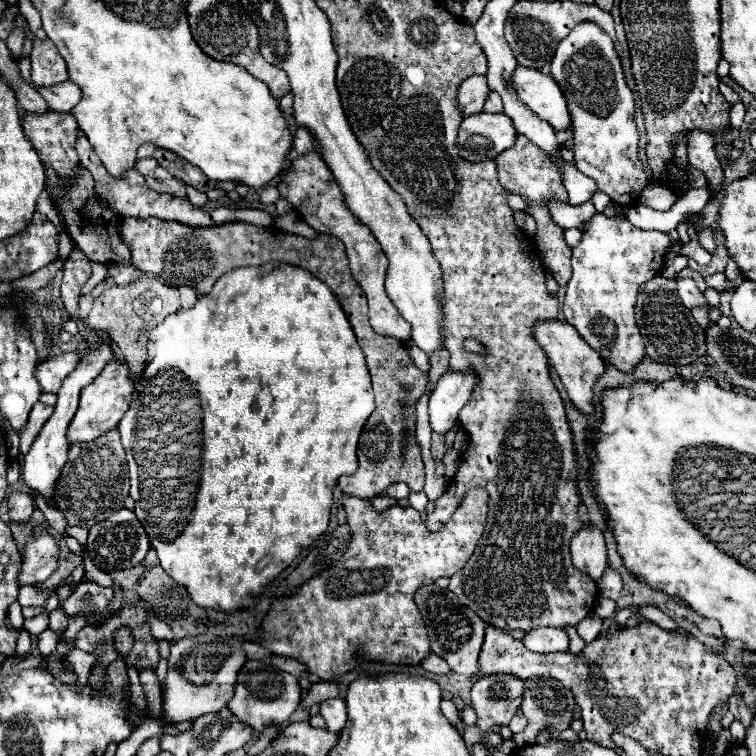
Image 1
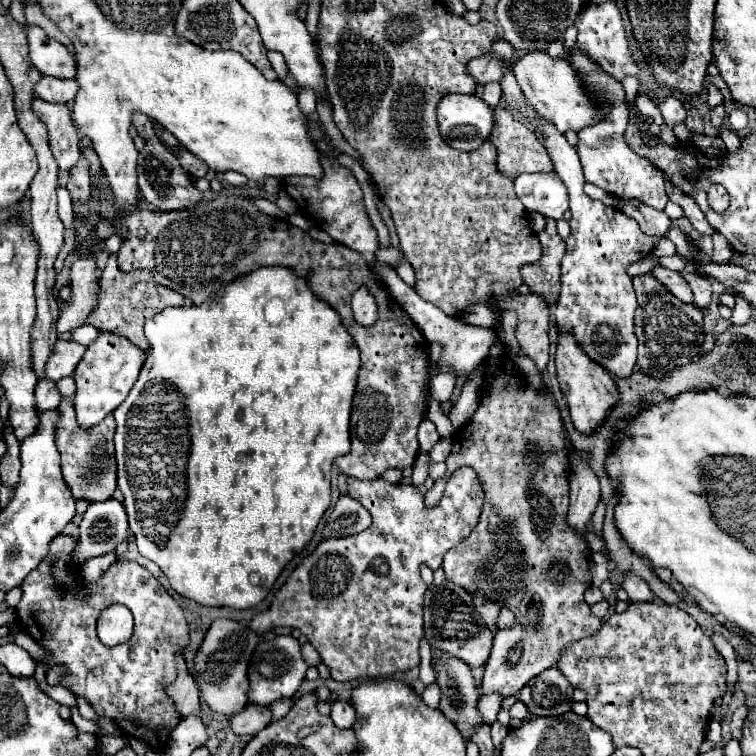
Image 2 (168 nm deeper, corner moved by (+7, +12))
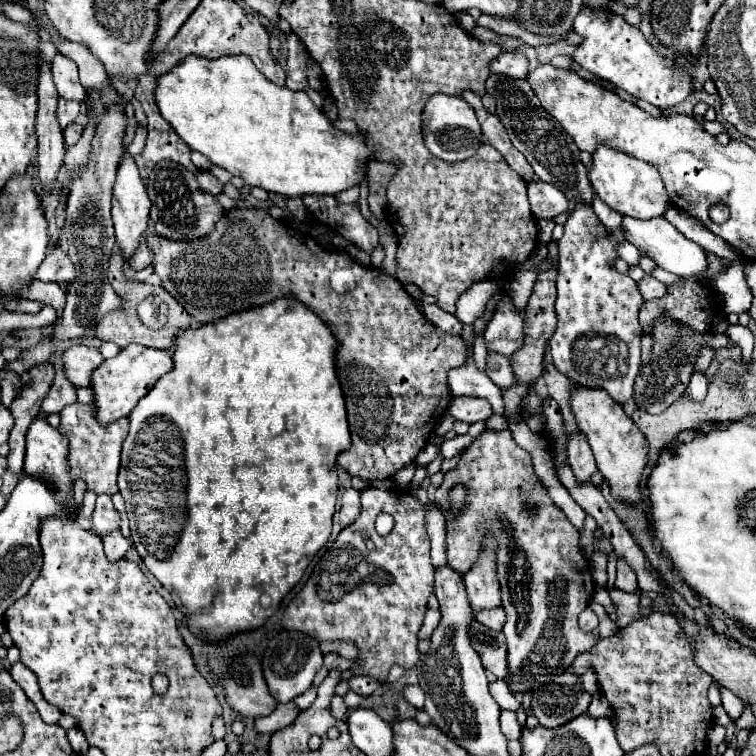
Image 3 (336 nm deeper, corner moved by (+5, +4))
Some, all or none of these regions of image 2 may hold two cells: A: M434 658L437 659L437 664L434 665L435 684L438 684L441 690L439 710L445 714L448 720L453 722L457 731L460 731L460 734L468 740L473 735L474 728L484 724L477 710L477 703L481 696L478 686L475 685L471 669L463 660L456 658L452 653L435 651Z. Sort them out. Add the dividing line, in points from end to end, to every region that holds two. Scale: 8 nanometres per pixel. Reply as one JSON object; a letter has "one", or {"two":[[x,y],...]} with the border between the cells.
{"A":"one"}

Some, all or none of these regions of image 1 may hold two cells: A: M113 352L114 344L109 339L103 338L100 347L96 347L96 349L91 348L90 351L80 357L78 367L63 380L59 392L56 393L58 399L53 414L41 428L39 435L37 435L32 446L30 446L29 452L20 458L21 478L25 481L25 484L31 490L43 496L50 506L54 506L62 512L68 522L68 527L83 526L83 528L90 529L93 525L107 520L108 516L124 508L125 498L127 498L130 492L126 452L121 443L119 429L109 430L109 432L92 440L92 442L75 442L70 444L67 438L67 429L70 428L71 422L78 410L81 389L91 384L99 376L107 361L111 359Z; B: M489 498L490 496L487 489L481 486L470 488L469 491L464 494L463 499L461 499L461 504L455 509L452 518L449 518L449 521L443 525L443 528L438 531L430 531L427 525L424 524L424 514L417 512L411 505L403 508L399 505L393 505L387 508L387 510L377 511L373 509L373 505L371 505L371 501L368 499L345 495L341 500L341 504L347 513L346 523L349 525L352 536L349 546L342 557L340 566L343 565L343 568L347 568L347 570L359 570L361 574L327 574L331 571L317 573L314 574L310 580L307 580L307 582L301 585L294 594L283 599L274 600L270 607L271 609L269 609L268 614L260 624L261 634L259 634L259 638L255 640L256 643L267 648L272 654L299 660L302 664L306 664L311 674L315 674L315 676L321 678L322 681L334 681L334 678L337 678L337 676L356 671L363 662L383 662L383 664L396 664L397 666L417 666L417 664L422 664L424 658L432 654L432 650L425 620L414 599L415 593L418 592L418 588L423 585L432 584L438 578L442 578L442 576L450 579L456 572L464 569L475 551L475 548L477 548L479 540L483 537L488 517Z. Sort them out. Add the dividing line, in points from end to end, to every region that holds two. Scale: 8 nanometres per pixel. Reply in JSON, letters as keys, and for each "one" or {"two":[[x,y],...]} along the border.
{"A":{"two":[[70,444],[66,462],[58,475],[53,489],[56,506]]},"B":"one"}

